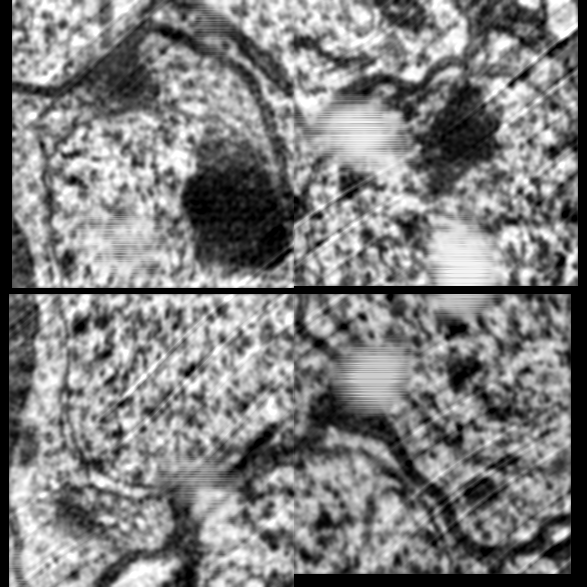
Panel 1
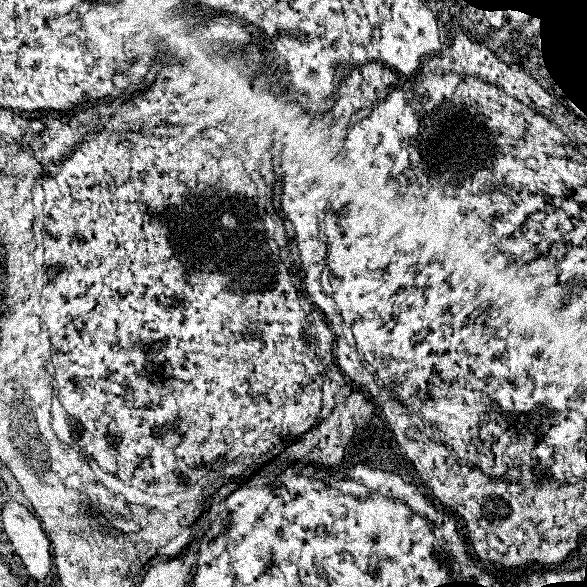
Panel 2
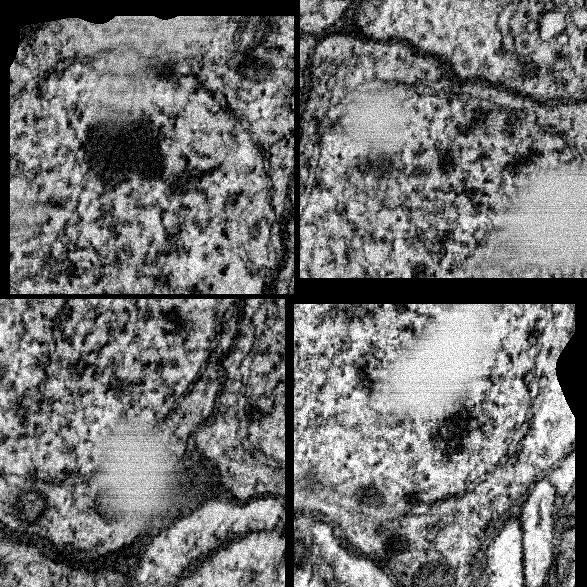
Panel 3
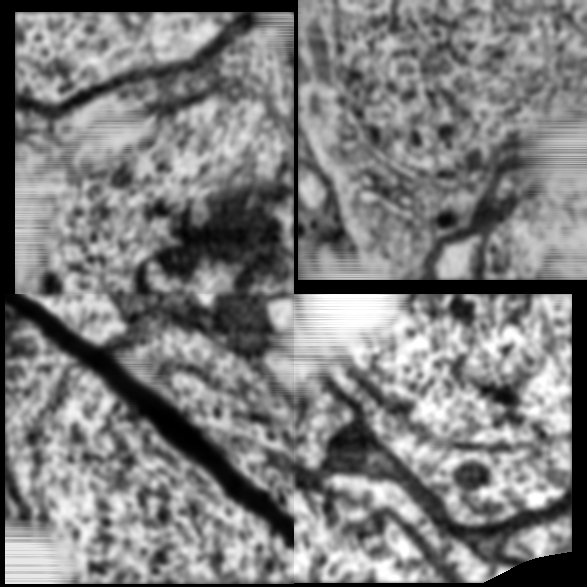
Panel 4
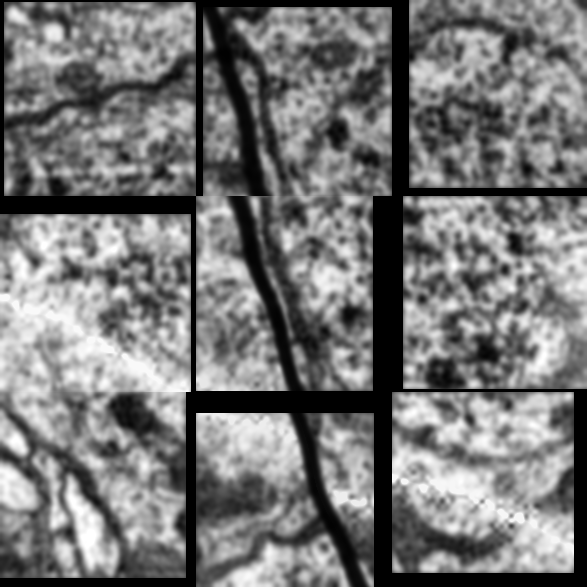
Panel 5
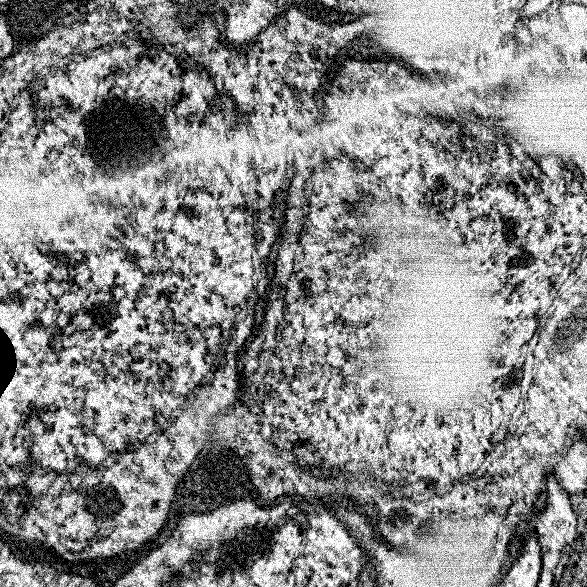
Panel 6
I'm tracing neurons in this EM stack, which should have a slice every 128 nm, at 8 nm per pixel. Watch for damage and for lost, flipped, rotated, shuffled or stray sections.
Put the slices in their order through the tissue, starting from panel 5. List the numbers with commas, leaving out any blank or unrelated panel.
5, 3, 6, 4, 2, 1

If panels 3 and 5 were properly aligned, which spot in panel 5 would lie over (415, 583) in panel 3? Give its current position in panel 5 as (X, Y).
(173, 564)

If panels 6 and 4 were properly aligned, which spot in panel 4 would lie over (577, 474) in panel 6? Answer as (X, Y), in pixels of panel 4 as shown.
(308, 175)

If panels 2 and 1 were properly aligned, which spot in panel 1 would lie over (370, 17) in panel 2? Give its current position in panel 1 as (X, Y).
(368, 30)

